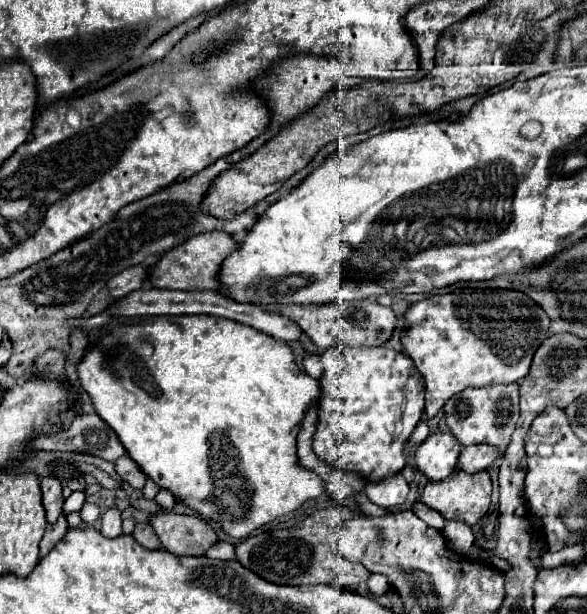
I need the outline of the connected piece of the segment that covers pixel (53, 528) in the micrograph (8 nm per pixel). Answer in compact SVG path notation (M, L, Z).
M62 515L62 519L56 521L54 525L48 525L48 529L46 529L46 533L44 533L42 541L40 541L40 559L66 535L66 527L68 527L66 515Z

